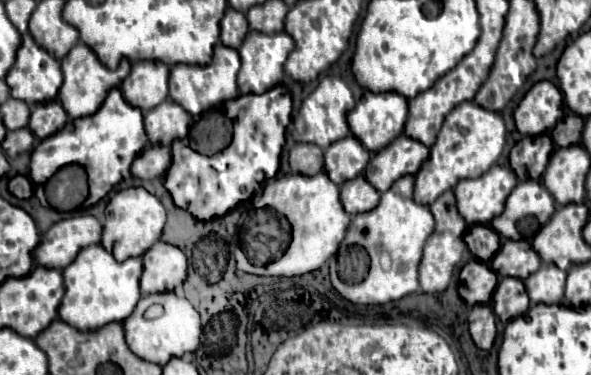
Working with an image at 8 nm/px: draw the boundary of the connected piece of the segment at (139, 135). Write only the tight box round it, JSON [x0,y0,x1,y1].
[30,89,148,207]

